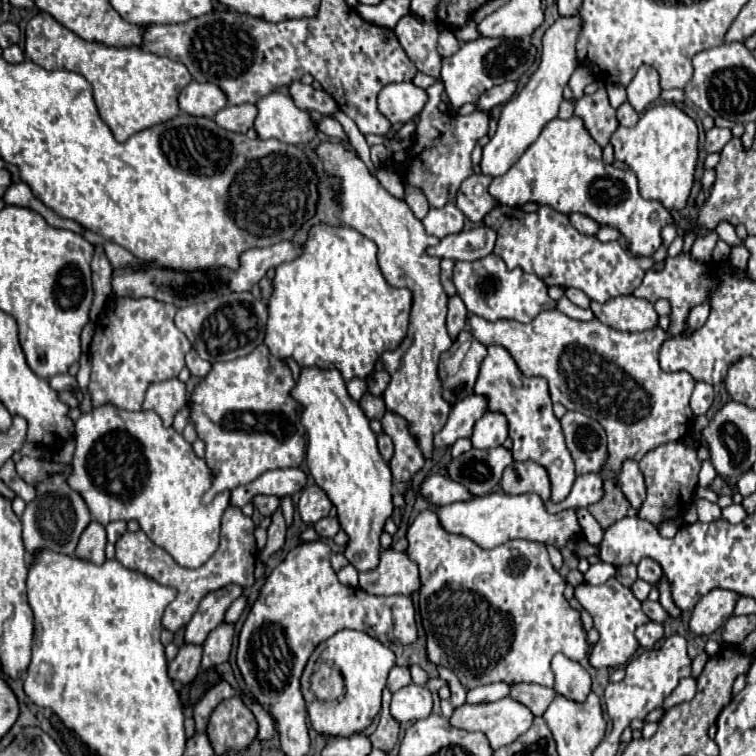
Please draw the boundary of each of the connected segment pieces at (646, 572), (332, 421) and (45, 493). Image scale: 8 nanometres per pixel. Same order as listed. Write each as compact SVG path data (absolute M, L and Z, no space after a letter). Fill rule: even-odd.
M643 559L639 565L637 565L637 569L639 569L639 579L645 579L645 581L649 581L649 583L657 583L659 579L661 579L661 575L663 575L663 571L661 571L661 565L657 563L657 561L653 561L653 559Z
M303 367L301 375L291 389L291 397L301 405L301 423L307 429L307 467L315 483L327 493L327 497L337 507L337 517L341 521L341 529L347 531L349 543L345 557L357 571L371 571L379 563L379 537L383 533L383 523L391 517L393 501L393 475L389 465L383 461L377 449L377 435L369 427L369 419L363 409L351 395L347 393L345 381L337 369L319 369L319 367Z
M23 457L17 463L17 473L27 483L33 483L37 487L37 497L31 503L27 503L25 513L21 515L23 541L25 541L27 551L31 555L35 555L39 549L51 549L57 553L71 555L77 547L77 541L79 541L83 529L91 523L91 515L89 515L89 509L87 509L83 497L65 483L65 477L71 475L71 465ZM49 471L53 471L55 475L49 477L47 475Z

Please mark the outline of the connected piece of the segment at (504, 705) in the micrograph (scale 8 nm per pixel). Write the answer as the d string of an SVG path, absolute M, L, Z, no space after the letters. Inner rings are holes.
M511 697L499 699L495 703L479 703L469 705L453 711L451 725L461 727L465 731L483 731L491 737L493 749L513 743L519 735L523 735L533 723L533 713L513 701Z

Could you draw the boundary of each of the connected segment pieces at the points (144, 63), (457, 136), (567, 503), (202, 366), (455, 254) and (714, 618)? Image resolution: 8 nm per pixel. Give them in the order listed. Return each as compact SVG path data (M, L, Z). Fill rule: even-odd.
M43 11L25 27L25 57L43 69L81 73L91 83L99 115L117 141L127 141L133 133L175 117L179 113L177 97L191 83L191 73L183 63L157 57L141 47L109 47L85 41Z
M435 83L427 89L429 101L419 115L413 147L407 161L407 183L423 189L431 207L443 207L449 201L455 201L459 185L473 173L471 169L471 151L477 141L489 131L489 115L483 111L473 111L469 115L443 115L439 111L443 85Z
M589 473L589 475L579 475L573 483L573 489L569 493L569 497L561 503L553 503L547 501L545 509L549 513L559 513L563 509L573 509L573 507L589 507L595 501L599 501L603 497L603 477L597 473Z
M191 349L191 351L187 353L187 367L189 367L191 375L195 375L195 377L205 377L205 375L209 373L209 369L211 369L211 363L209 363L209 361L203 361L203 359L199 357L199 353L195 353L195 349Z
M481 225L473 227L469 231L459 231L453 235L447 235L441 239L439 245L427 247L429 255L435 255L439 259L453 259L453 261L475 261L481 257L487 257L495 247L495 231Z
M713 589L705 597L701 597L689 619L691 633L711 635L719 627L723 627L725 621L733 615L733 607L737 599L739 599L737 593L723 589Z

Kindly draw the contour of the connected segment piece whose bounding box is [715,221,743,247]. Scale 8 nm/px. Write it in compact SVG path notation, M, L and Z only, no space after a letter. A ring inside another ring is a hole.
M723 221L723 223L719 223L719 227L715 229L717 233L719 233L719 237L729 245L729 247L739 247L743 241L737 237L737 233L735 233L735 227L731 227L727 221Z

